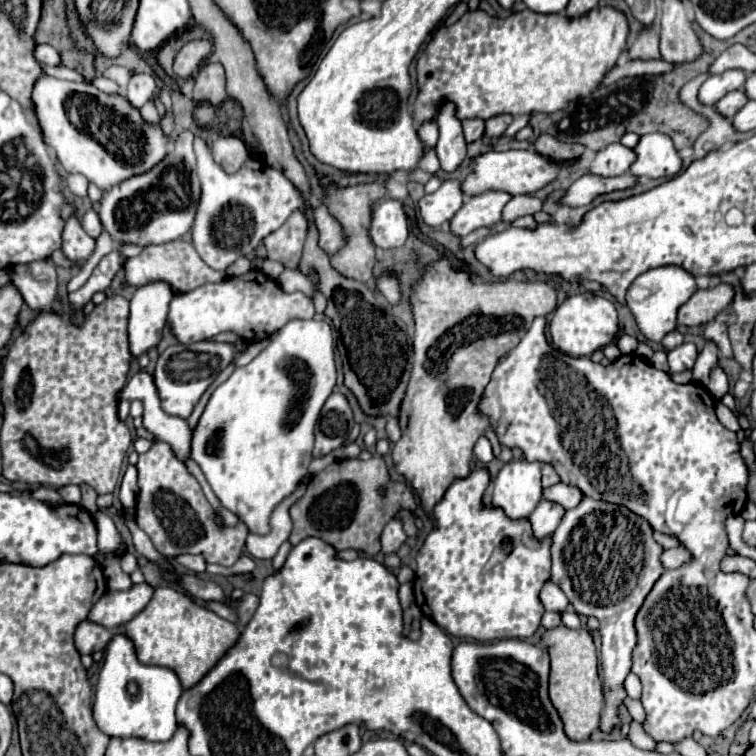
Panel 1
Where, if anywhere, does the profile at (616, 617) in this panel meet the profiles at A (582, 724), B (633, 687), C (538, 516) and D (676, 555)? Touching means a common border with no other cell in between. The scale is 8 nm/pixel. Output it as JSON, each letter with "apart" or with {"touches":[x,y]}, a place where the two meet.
{"A":{"touches":[602,688]},"B":{"touches":[624,685]},"C":{"touches":[558,523]},"D":{"touches":[661,560]}}

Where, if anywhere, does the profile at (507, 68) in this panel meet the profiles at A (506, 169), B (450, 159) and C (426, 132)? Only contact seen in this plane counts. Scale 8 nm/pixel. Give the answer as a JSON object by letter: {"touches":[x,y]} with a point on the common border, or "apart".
{"A":"apart","B":{"touches":[454,109]},"C":{"touches":[425,121]}}

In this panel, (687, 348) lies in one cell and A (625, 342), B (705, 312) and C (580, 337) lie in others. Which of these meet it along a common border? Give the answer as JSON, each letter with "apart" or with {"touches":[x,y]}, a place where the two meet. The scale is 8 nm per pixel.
{"A":"apart","B":"apart","C":"apart"}

